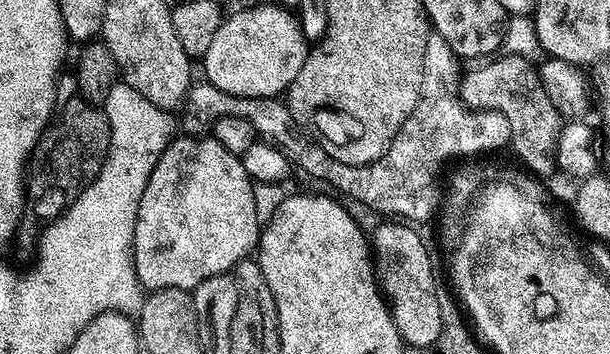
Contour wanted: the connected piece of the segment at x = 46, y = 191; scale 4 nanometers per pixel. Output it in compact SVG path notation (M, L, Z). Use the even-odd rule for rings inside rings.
M73 97L66 100L62 107L63 103L54 122L32 150L26 171L26 195L30 200L31 214L33 211L43 221L51 221L61 215L92 184L108 155L112 136L108 116L97 104Z

